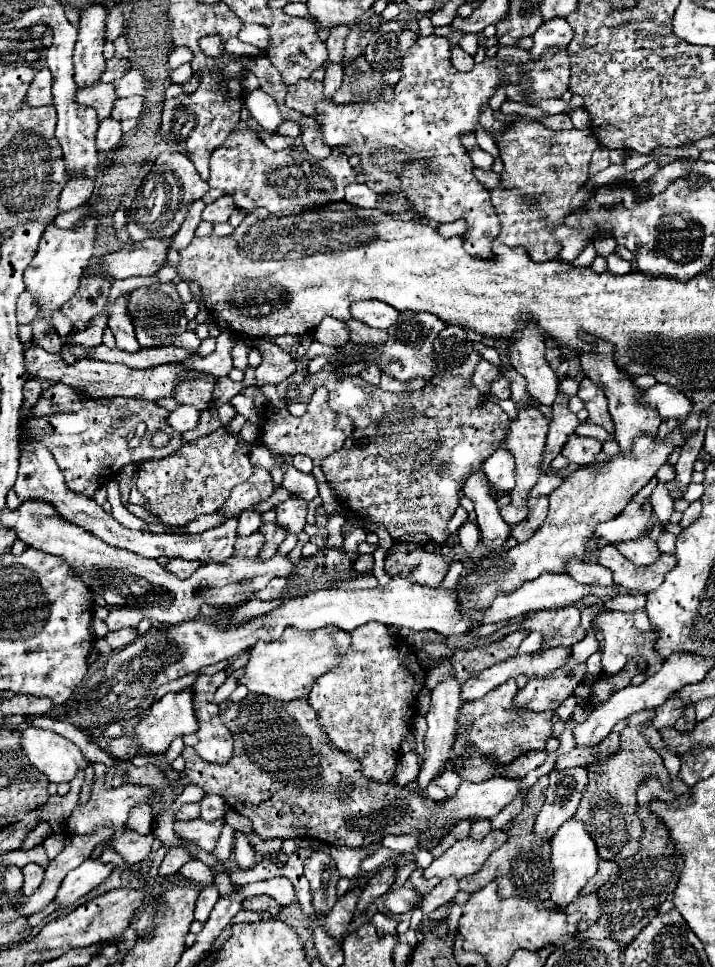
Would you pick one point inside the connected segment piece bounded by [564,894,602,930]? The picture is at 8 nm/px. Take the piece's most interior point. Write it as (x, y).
(587, 904)

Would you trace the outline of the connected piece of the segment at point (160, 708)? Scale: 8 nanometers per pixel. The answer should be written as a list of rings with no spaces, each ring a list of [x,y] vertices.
[[[184,688],[182,692],[170,692],[166,694],[162,700],[154,702],[148,710],[148,716],[142,718],[136,726],[134,726],[134,742],[140,746],[140,750],[148,756],[160,756],[166,752],[166,748],[170,746],[170,742],[178,736],[184,734],[192,734],[198,730],[198,722],[192,710],[192,690]]]

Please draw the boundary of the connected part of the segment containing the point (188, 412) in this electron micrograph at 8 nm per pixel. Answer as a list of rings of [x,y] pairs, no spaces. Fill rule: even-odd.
[[[180,404],[180,406],[168,416],[168,424],[170,424],[176,432],[186,432],[186,430],[196,428],[198,418],[200,418],[200,410],[196,410],[196,406]]]

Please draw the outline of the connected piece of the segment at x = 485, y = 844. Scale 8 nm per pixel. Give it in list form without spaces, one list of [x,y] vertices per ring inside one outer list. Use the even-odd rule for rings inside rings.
[[[492,830],[482,840],[470,840],[464,838],[456,842],[448,852],[444,852],[440,858],[436,858],[426,870],[424,878],[462,878],[468,876],[488,860],[490,852],[500,848],[506,842],[506,834],[502,830]]]

